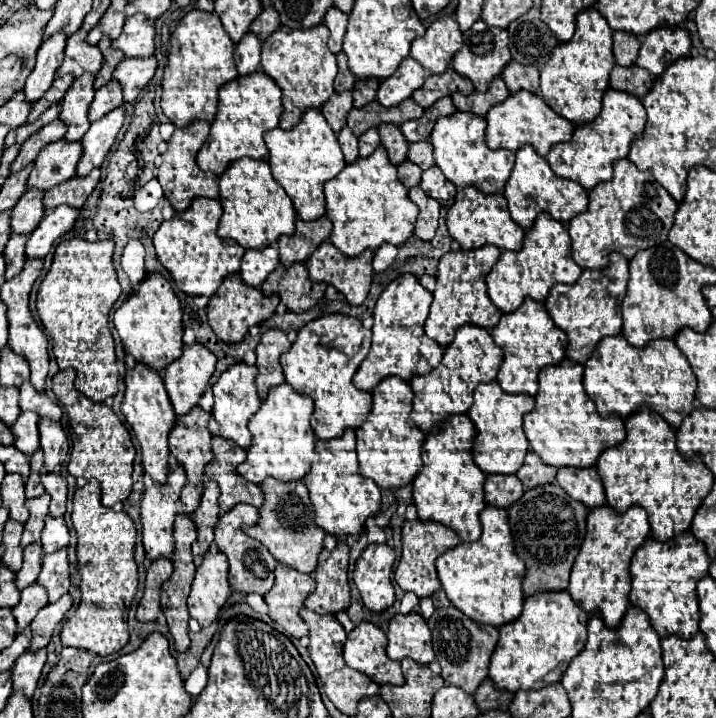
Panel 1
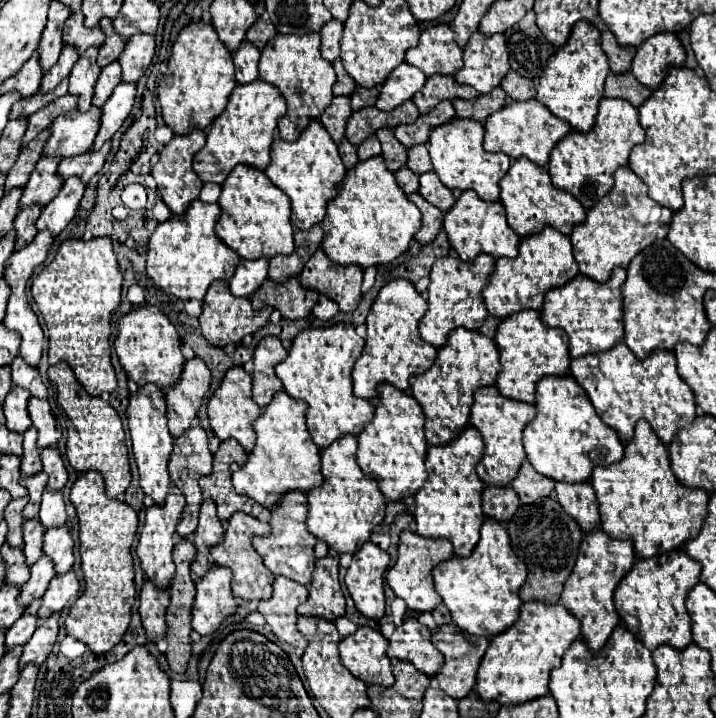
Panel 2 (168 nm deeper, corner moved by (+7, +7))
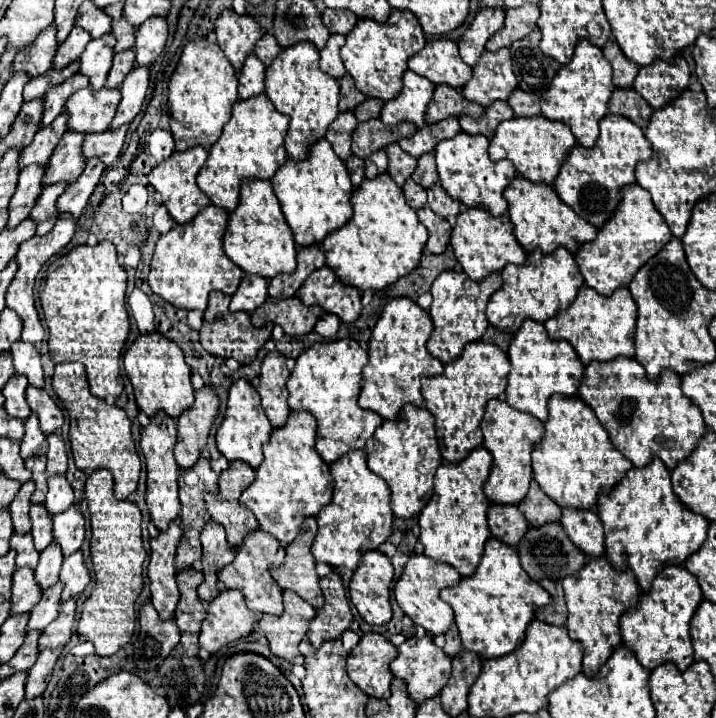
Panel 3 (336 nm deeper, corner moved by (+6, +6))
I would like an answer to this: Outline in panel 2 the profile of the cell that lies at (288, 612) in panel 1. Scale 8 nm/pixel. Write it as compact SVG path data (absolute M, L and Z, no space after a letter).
M276 576L272 588L274 588L272 596L268 600L258 602L258 612L266 618L270 630L276 634L280 642L304 648L308 640L296 628L296 616L298 616L296 608L306 600L308 588L286 576Z

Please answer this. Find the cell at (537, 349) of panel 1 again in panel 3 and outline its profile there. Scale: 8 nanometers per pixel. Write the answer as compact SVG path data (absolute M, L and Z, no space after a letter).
M523 321L521 329L515 333L511 345L509 345L509 361L511 361L511 377L507 385L507 403L523 413L529 413L537 417L539 421L547 421L547 401L551 395L561 393L567 397L573 397L581 385L583 377L583 363L579 361L579 355L567 341L551 341L547 337L547 331L541 323L535 321Z

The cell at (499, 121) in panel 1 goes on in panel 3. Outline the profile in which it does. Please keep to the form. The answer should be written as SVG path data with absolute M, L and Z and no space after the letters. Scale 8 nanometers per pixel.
M515 117L511 121L503 121L497 131L495 137L489 143L489 157L491 161L501 161L501 159L509 159L517 173L533 183L545 183L545 185L553 185L555 177L559 175L561 165L565 163L567 155L571 153L571 149L577 145L571 129L567 129L567 125L557 123L557 121L549 121L545 117Z

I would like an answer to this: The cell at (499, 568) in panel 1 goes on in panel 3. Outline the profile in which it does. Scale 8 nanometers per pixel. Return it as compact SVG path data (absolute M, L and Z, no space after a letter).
M491 537L485 545L485 553L481 557L481 563L479 563L475 575L461 579L459 585L455 585L455 587L443 589L441 599L445 603L449 603L451 609L455 611L455 625L459 627L463 647L471 653L481 655L481 659L493 659L493 657L503 657L503 655L515 651L523 643L525 629L535 619L535 611L549 605L553 597L523 571L515 549L511 549L509 545L505 547L501 541L495 541L495 537Z

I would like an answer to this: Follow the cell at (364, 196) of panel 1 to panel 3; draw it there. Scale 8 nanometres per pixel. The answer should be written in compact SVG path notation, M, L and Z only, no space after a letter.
M387 173L377 179L365 179L353 193L351 203L351 221L327 235L321 245L327 265L335 271L341 283L359 291L379 291L419 267L423 247L429 239L427 227L417 219L417 213L407 205L401 187L397 187Z

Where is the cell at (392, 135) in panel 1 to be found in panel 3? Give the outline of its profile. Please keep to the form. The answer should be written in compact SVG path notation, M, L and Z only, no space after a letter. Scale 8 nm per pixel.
M397 143L395 145L389 145L385 149L385 153L389 157L389 169L387 169L387 173L401 187L413 175L415 167L417 167L417 159L411 157L409 153L403 153L403 149Z

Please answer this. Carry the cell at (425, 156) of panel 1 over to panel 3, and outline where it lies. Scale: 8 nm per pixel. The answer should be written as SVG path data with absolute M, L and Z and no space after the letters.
M425 153L423 157L419 157L419 165L417 165L415 173L413 173L413 179L415 179L423 189L429 189L429 187L433 187L433 185L439 181L433 153Z

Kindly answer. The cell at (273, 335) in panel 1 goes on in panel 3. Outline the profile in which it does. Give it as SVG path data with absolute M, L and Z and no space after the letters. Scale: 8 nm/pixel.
M269 353L261 365L259 395L261 395L261 405L275 429L283 427L291 413L287 405L287 387L285 387L287 379L289 379L289 369L285 365L285 357L281 353Z

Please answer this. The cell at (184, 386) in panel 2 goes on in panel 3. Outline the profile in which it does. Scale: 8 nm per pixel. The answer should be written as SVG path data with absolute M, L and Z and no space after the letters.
M203 387L195 393L195 405L177 421L179 441L175 445L175 461L181 469L191 469L201 457L209 431L219 411L219 399L213 387Z

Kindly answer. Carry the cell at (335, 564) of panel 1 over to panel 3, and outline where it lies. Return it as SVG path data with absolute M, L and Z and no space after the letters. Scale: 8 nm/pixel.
M331 573L321 579L321 589L325 595L323 609L317 611L315 621L309 625L307 639L313 645L313 649L319 649L325 641L339 639L343 631L349 629L353 621L353 613L347 601L345 587L337 573Z

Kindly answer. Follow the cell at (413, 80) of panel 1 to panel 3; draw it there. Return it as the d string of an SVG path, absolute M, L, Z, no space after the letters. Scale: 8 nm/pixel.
M407 71L403 77L403 91L393 99L387 101L381 113L381 121L385 125L399 125L403 121L415 123L417 129L425 125L425 111L433 97L435 85L417 73Z

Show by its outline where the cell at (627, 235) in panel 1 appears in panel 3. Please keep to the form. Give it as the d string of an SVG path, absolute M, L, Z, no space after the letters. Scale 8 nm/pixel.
M631 185L631 189L623 189L623 201L615 211L615 217L607 221L607 227L599 229L597 239L583 245L579 253L575 253L575 261L585 279L585 285L595 289L599 295L609 297L619 287L629 287L635 273L657 255L667 241L671 239L671 231L663 221L661 213L655 209L651 195L639 187Z

